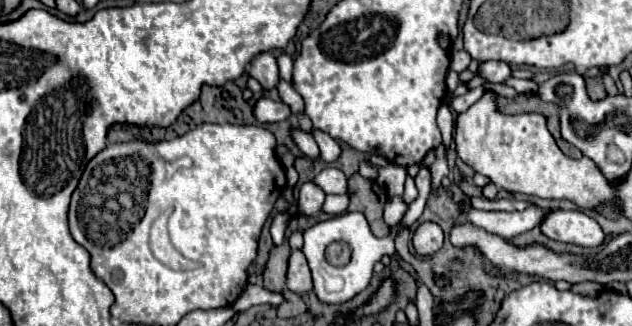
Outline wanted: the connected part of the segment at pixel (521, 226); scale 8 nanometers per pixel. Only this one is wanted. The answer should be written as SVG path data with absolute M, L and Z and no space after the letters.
M469 206L465 210L465 220L471 222L473 226L479 226L481 230L487 230L489 234L511 238L531 230L533 226L539 226L545 214L547 208L537 208L537 206L531 206L523 212L487 212Z

